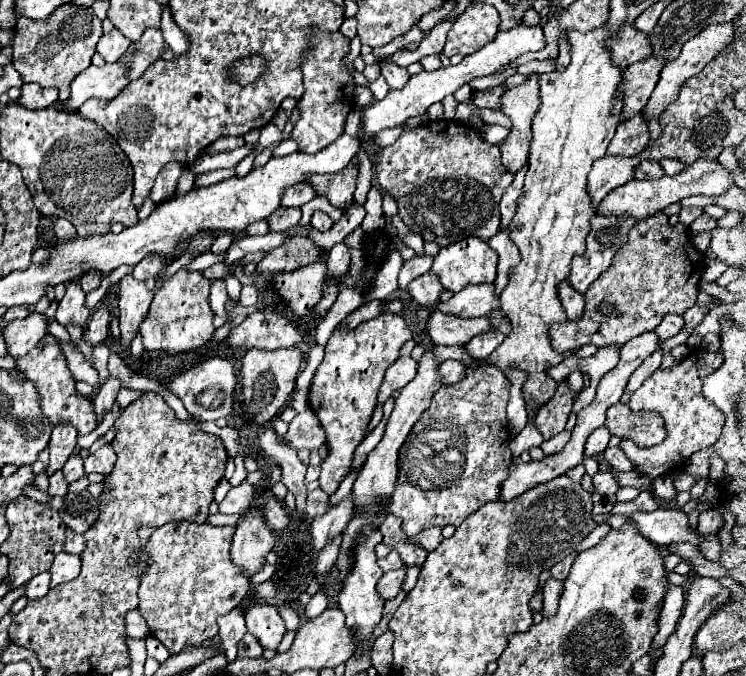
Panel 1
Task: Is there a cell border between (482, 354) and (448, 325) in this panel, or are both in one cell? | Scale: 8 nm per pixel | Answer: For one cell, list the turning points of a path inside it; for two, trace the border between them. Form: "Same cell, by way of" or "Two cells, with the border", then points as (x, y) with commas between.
Two cells, with the border (466, 347), (466, 344), (468, 344), (468, 342), (472, 338), (474, 338), (474, 336), (477, 336), (478, 334), (484, 332), (489, 332), (493, 327)

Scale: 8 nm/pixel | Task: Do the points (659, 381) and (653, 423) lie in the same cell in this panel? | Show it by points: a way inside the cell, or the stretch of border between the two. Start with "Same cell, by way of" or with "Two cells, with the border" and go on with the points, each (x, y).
Two cells, with the border (622, 439), (630, 439), (642, 448), (649, 448), (650, 446), (662, 443), (667, 436), (664, 417), (658, 411), (633, 410), (628, 404)

